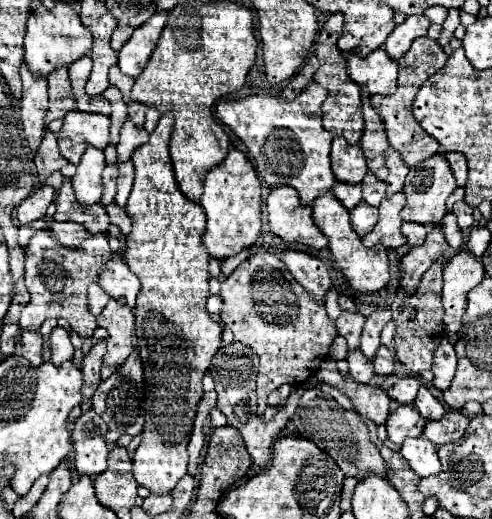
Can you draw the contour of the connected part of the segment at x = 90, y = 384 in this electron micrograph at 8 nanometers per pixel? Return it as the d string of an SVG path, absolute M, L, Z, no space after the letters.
M98 341L96 345L92 345L92 349L88 351L88 355L86 355L84 361L82 361L84 385L82 385L82 391L80 391L80 393L82 393L82 397L84 397L84 403L78 407L78 411L76 411L76 409L72 411L72 415L70 415L72 421L90 409L90 399L92 399L96 387L100 385L100 367L102 367L102 357L104 357L104 353L106 353L104 345L106 345L106 341Z

